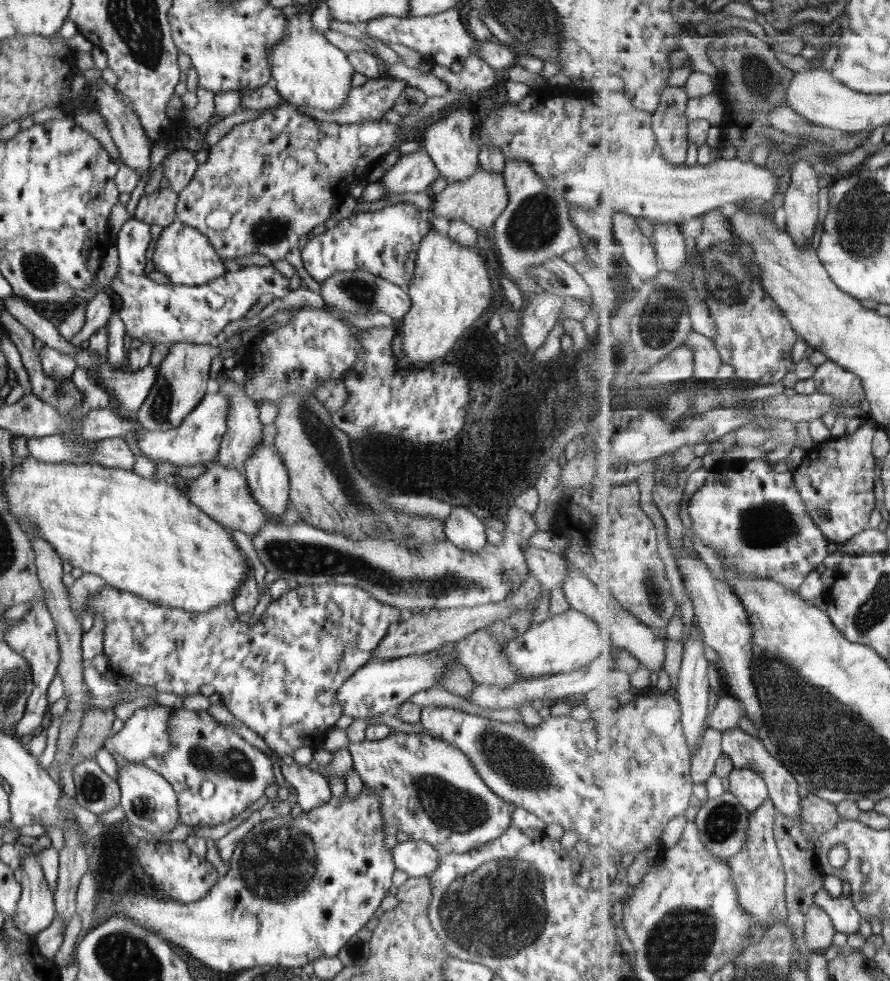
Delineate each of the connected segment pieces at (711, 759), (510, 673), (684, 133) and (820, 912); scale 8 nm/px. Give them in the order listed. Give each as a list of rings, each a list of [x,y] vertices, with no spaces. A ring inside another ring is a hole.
[[[713,727],[707,730],[703,746],[695,754],[693,761],[693,774],[697,783],[707,783],[716,774],[718,764],[726,754],[724,734]]]
[[[481,628],[458,641],[454,648],[476,684],[505,688],[521,678],[502,653],[504,646],[490,636],[488,629]]]
[[[672,86],[664,93],[660,108],[654,113],[654,128],[658,133],[666,159],[685,165],[690,152],[688,110],[692,96],[683,86]]]
[[[820,903],[812,906],[806,924],[806,940],[813,949],[824,951],[834,946],[838,931],[832,915]]]

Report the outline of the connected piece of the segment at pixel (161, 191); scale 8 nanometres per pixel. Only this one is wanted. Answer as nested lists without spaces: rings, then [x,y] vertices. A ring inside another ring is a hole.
[[[172,187],[155,189],[149,196],[142,196],[135,210],[134,219],[160,227],[174,223],[179,194]]]

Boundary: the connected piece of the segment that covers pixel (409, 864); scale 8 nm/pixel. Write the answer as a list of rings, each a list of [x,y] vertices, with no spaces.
[[[412,839],[398,842],[390,851],[396,868],[402,869],[412,878],[428,877],[432,872],[436,872],[442,856],[427,842]]]

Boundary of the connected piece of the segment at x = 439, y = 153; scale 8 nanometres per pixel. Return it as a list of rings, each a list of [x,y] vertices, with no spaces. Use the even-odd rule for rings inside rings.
[[[453,110],[448,116],[432,123],[422,136],[422,148],[430,155],[438,169],[438,174],[446,180],[465,181],[476,173],[480,155],[474,142],[474,114],[468,110]]]

